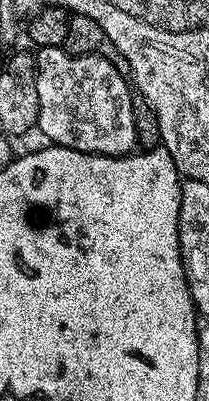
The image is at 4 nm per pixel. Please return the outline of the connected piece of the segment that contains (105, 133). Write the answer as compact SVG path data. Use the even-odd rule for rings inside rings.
M65 47L39 48L36 55L38 55L38 61L35 62L34 68L32 67L32 75L38 99L37 131L42 131L50 139L47 141L59 148L71 148L101 156L131 155L138 144L134 121L135 97L130 96L132 88L123 69L117 68L113 59L105 60L102 54L73 56L66 52Z

